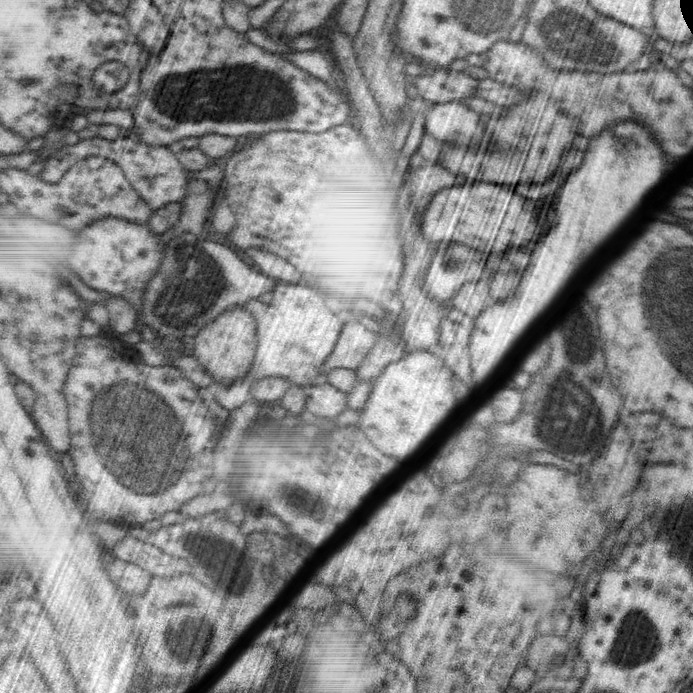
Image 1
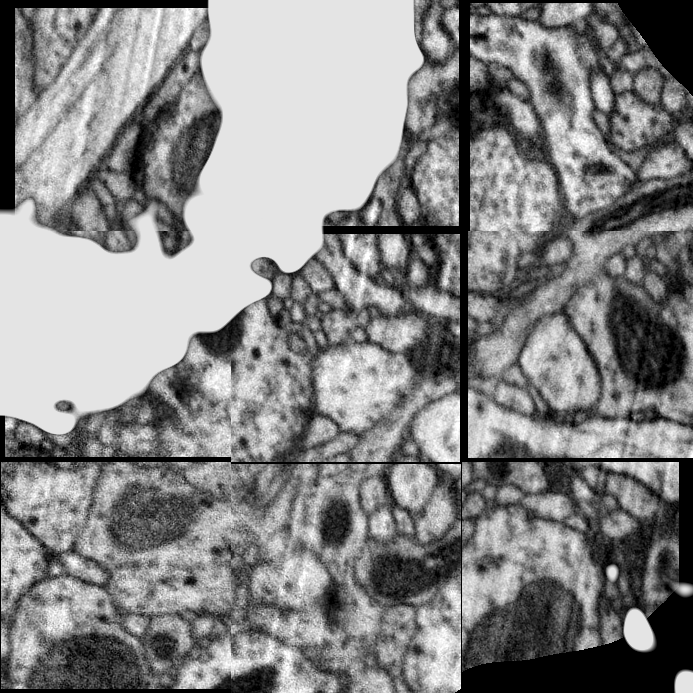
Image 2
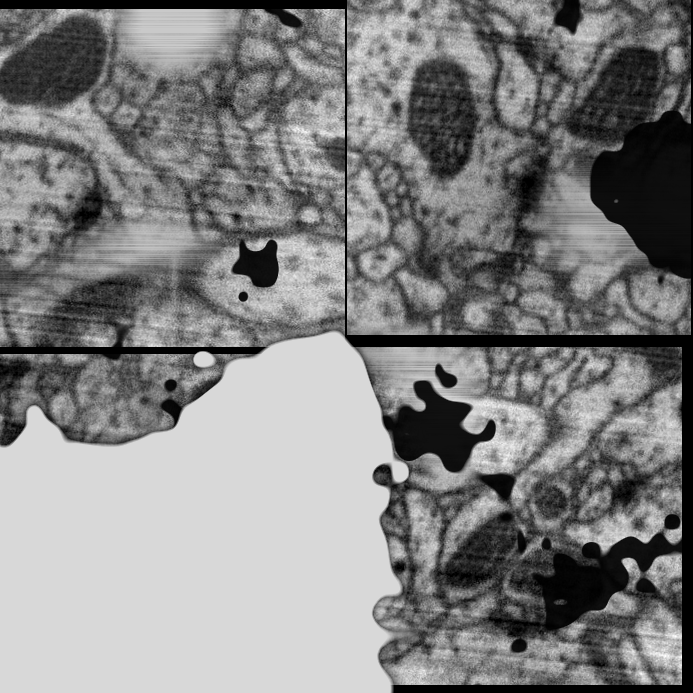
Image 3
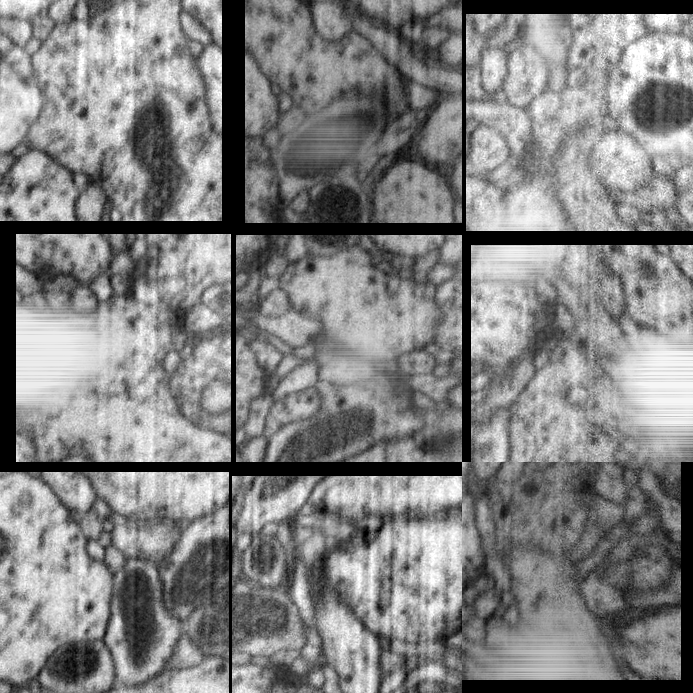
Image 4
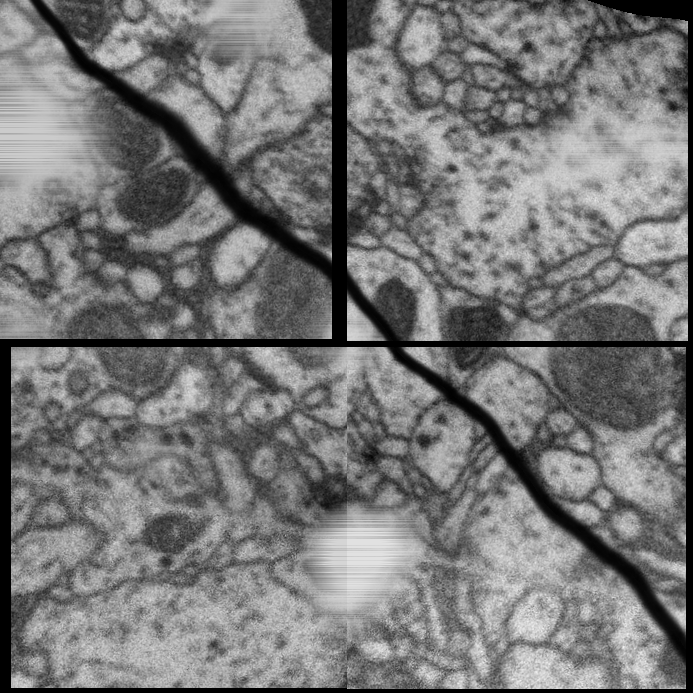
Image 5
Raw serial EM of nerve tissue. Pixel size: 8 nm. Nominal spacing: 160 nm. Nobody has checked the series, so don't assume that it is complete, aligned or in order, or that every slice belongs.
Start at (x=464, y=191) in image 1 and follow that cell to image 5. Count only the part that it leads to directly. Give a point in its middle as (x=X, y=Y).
(x=651, y=242)

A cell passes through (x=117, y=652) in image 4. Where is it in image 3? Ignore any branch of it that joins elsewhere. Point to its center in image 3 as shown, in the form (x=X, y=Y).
(x=425, y=519)

